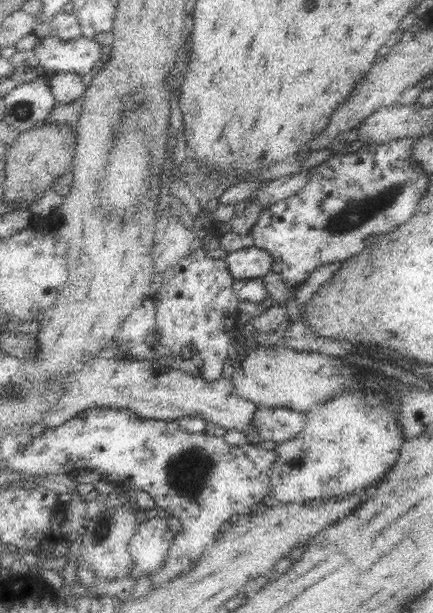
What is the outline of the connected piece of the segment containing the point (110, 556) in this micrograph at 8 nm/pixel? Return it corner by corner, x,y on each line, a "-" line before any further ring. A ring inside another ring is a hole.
125,505
100,512
92,521
88,521
84,527
86,532
80,544
79,559
82,563
87,563
87,567
96,575
96,579
113,581
129,576
129,568
133,565
129,543
137,525
133,509

